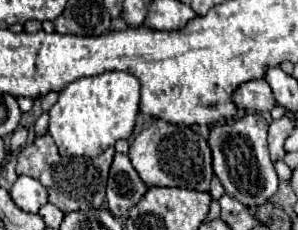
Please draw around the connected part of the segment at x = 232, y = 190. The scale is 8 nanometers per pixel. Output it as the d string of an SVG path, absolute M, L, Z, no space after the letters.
M246 114L232 122L222 122L210 126L208 146L212 150L212 168L220 178L226 194L242 202L248 208L264 206L278 190L278 176L274 164L268 156L268 122L262 114Z

